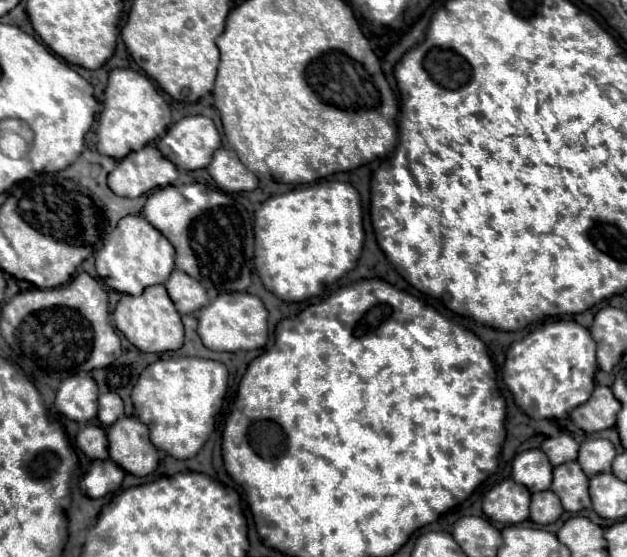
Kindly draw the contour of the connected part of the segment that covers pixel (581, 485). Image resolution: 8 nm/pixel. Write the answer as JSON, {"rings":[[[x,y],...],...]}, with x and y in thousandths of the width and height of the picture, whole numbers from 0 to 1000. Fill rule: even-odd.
{"rings":[[[920,828],[898,831],[882,842],[879,882],[885,882],[901,910],[901,917],[927,917],[943,910],[943,896],[936,885],[939,860],[930,853],[930,842]]]}

